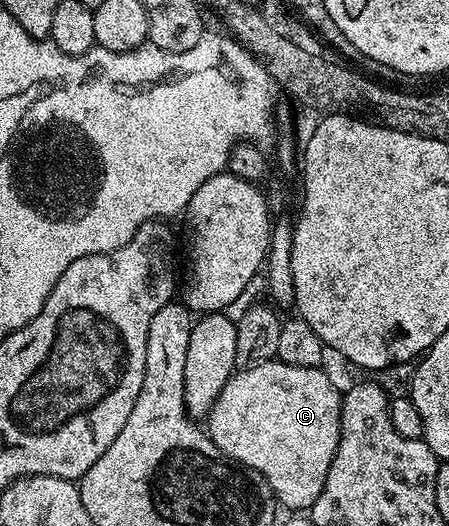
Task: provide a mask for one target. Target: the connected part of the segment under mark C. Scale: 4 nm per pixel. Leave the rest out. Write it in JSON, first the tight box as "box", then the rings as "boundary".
{"box":[207,358,342,509],"boundary":[[[275,358],[233,371],[226,386],[222,386],[222,394],[218,394],[207,414],[207,435],[212,444],[222,450],[222,454],[245,468],[258,470],[283,507],[285,504],[288,508],[311,509],[318,494],[322,494],[322,486],[326,486],[326,474],[330,474],[330,462],[334,462],[340,441],[342,392],[336,389],[334,381],[320,367],[290,366]]]}

